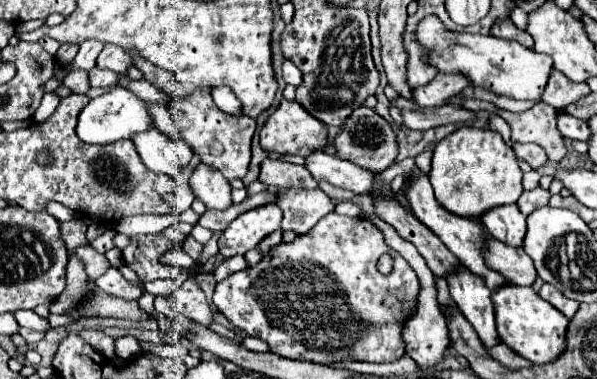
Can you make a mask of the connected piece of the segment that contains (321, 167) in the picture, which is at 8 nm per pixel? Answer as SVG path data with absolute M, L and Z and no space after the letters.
M313 152L307 160L307 168L317 182L327 180L339 188L345 188L353 194L371 194L375 174L327 152Z

